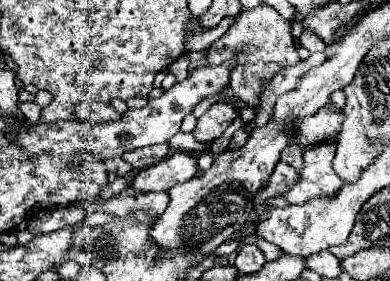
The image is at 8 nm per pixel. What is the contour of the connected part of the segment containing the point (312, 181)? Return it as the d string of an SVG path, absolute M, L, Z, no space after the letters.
M324 140L308 146L302 152L304 168L298 172L298 180L282 194L290 204L304 204L318 196L332 196L340 190L340 176L332 170L332 158L336 154L338 140Z

